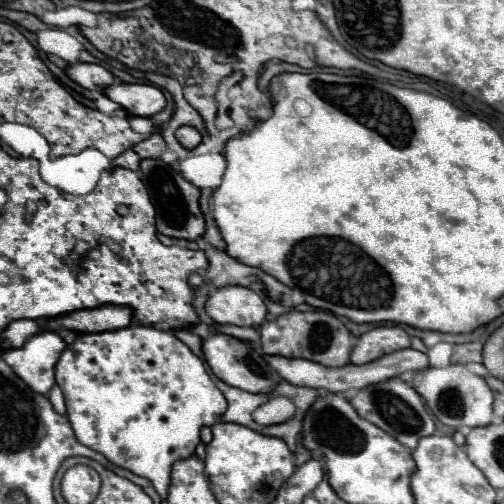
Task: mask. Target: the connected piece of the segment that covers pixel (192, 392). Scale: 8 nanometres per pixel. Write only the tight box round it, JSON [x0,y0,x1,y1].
[55,324,227,500]

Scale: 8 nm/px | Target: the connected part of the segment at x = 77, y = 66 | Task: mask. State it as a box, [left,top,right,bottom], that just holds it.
[67,62,115,90]

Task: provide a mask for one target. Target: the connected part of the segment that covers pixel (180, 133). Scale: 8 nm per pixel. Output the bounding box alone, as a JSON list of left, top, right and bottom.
[177,126,203,150]

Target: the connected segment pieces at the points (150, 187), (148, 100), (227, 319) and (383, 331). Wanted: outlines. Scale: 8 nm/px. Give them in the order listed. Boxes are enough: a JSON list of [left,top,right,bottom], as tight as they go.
[[141,158,205,240],[105,84,165,116],[205,286,267,326],[351,326,409,364]]

